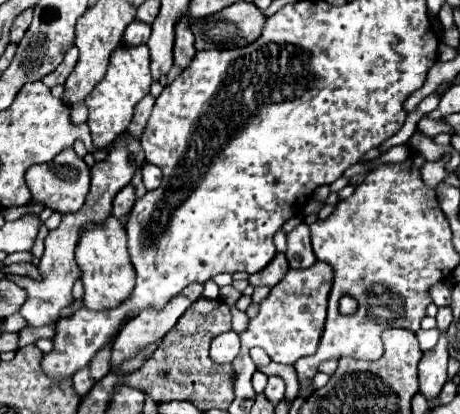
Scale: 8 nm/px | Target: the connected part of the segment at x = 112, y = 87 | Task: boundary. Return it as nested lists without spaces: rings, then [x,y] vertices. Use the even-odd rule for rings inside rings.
[[[145,44],[135,46],[135,48],[119,48],[111,54],[109,68],[105,78],[93,88],[91,94],[85,98],[85,106],[89,108],[89,130],[93,144],[99,148],[109,146],[121,132],[127,130],[131,118],[133,118],[133,108],[135,104],[149,94],[151,86],[151,76],[149,76],[149,48]]]

